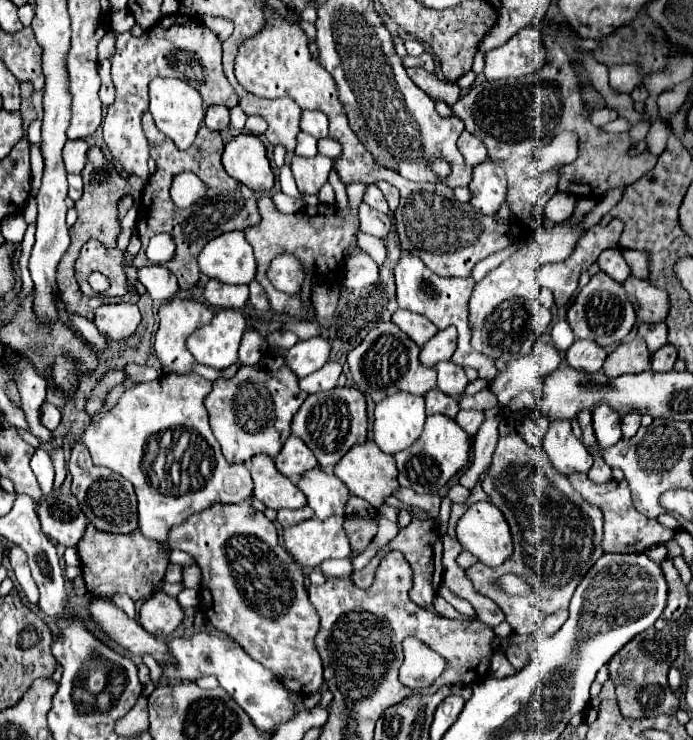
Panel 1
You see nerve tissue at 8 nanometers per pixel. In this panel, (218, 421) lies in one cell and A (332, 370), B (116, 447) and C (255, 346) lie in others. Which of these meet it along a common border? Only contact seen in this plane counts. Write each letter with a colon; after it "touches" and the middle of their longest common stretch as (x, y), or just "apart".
A: touches (300, 388)
B: touches (214, 434)
C: touches (256, 362)

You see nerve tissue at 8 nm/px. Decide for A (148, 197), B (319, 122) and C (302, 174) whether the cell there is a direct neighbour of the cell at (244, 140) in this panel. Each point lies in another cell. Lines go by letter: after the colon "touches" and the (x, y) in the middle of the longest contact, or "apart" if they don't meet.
A: touches (232, 176)
B: apart
C: apart

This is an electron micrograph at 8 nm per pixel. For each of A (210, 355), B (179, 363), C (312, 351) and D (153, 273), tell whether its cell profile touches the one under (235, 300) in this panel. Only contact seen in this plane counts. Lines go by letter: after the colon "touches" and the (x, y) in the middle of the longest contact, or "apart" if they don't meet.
A: touches (228, 307)
B: touches (209, 305)
C: apart
D: apart

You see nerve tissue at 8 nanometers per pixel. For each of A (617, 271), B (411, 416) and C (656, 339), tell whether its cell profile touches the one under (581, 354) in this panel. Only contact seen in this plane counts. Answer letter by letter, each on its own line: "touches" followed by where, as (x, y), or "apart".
A: apart
B: apart
C: apart

